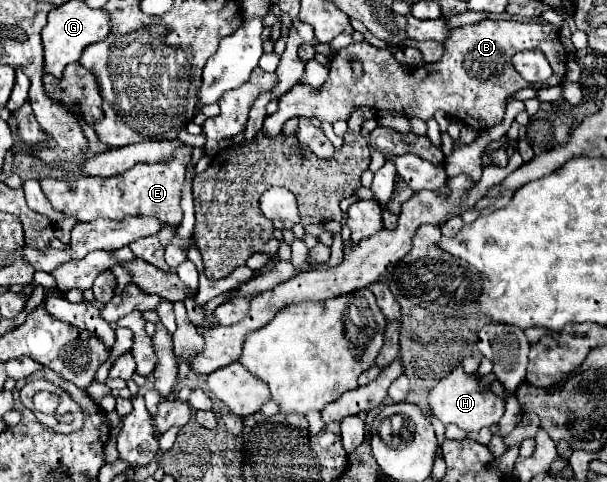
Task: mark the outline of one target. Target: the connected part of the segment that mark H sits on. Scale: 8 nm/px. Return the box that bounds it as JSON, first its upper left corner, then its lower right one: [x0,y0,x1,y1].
[429,365,505,431]

